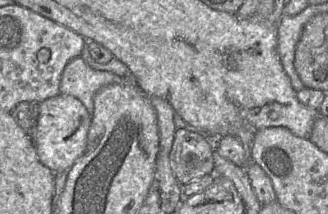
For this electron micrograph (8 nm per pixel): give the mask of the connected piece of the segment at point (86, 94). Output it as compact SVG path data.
M76 57L65 66L61 81L60 93L78 99L92 118L94 96L105 86L121 83L125 78L109 71L91 68L81 57Z

